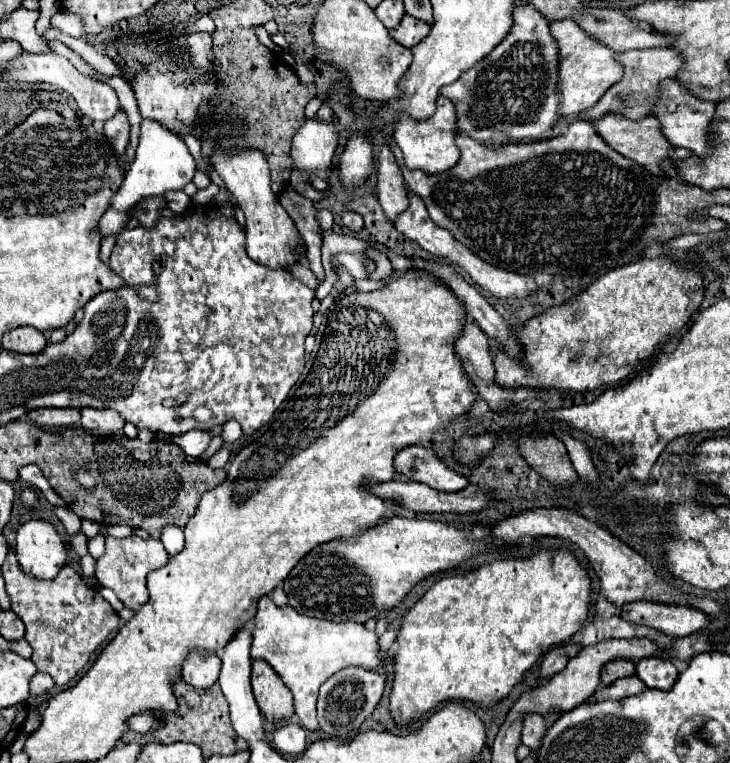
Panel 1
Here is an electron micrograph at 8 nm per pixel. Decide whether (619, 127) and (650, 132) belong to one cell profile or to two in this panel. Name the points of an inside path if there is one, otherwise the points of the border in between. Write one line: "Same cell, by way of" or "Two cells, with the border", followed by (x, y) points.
Same cell, by way of (634, 128)

